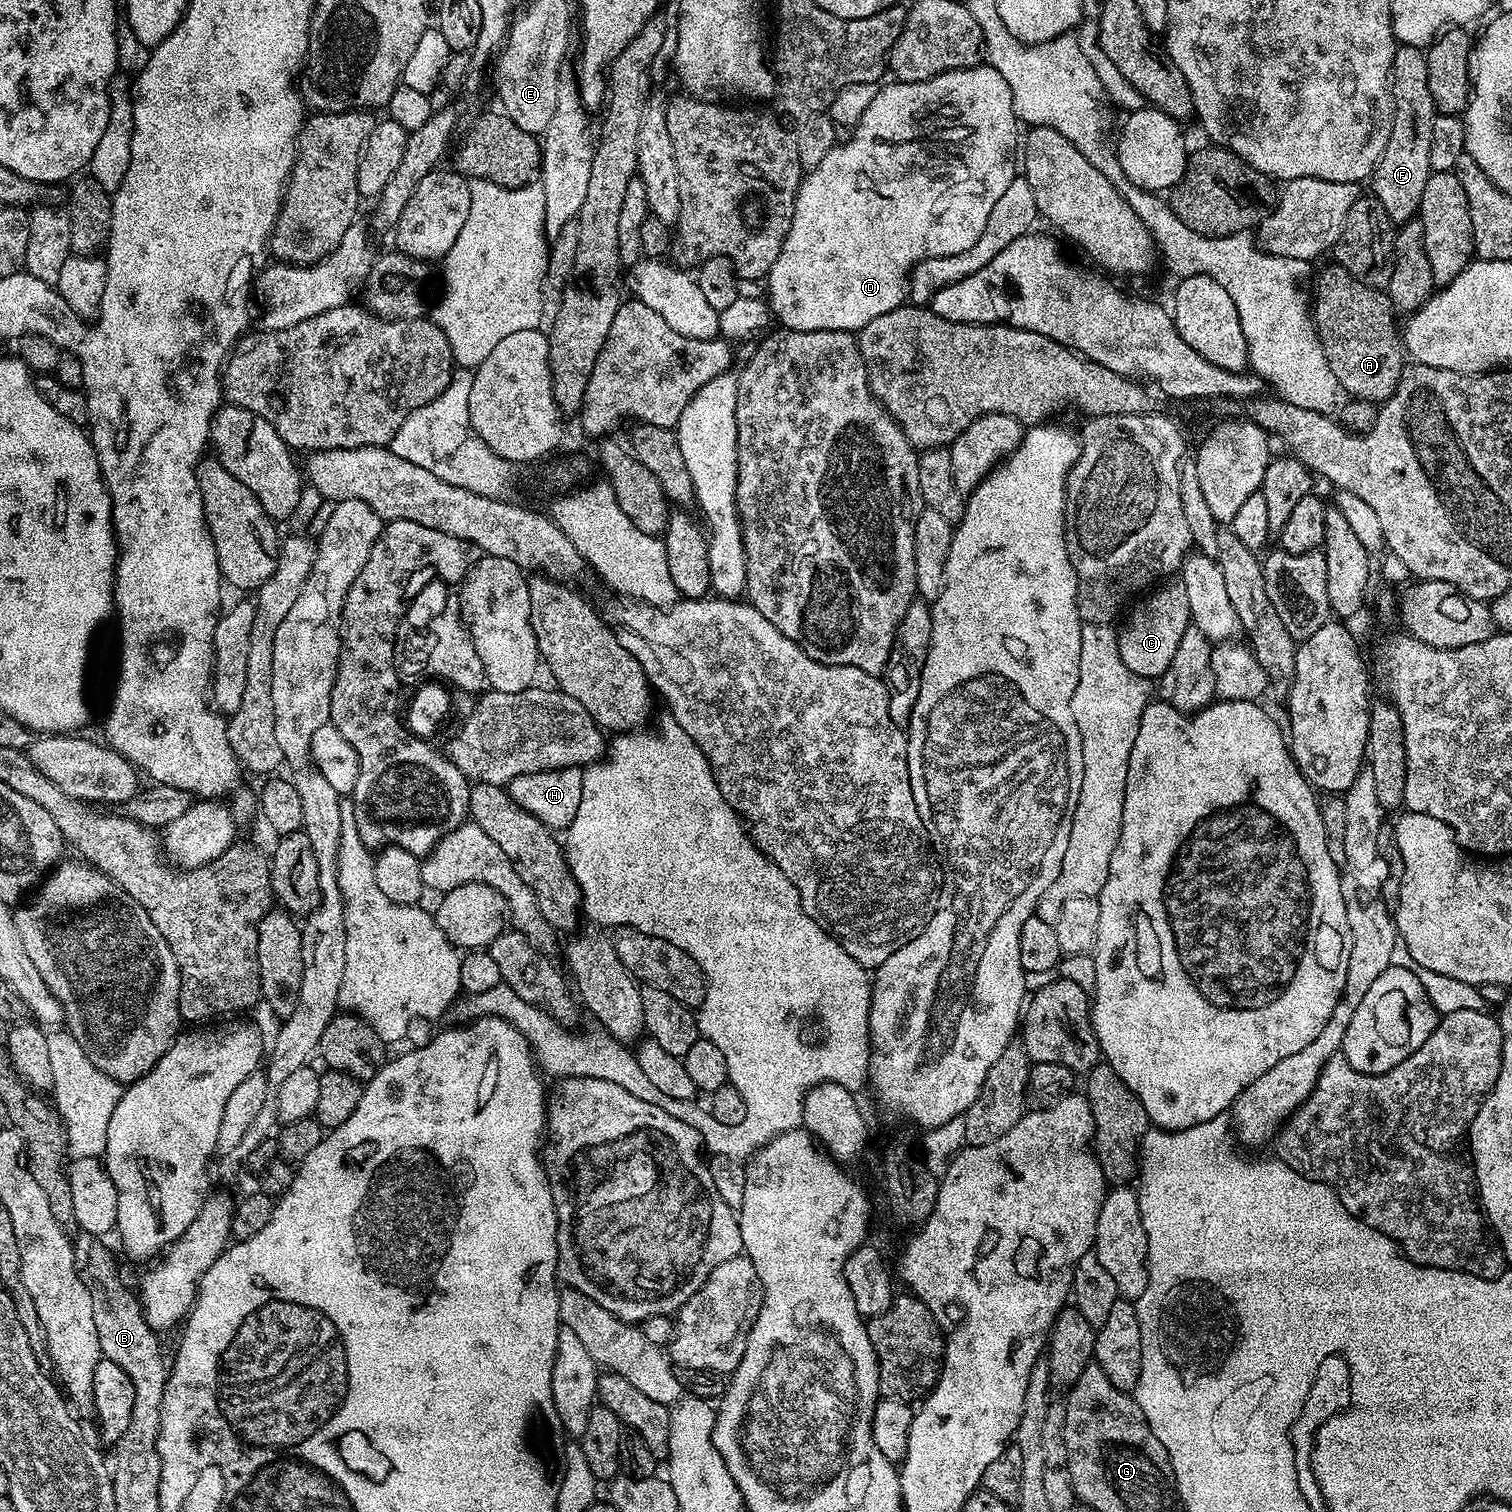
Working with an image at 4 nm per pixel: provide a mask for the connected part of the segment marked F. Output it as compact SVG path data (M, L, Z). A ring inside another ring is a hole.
M1407 46L1397 47L1392 63L1392 129L1386 142L1384 157L1376 164L1370 177L1371 195L1376 197L1382 206L1386 206L1386 214L1390 214L1393 225L1405 224L1419 213L1422 202L1422 190L1426 187L1426 178L1432 172L1430 166L1430 129L1434 127L1437 116L1436 107L1430 98L1430 78L1426 74L1427 55L1419 48Z

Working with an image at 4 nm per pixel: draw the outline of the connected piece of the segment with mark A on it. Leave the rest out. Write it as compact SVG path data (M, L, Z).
M1330 264L1330 267L1321 272L1316 282L1316 300L1312 302L1310 315L1322 342L1326 362L1330 362L1334 378L1349 397L1377 402L1392 397L1406 367L1406 353L1401 333L1398 331L1398 320L1396 324L1395 312L1383 289L1366 286L1340 265Z

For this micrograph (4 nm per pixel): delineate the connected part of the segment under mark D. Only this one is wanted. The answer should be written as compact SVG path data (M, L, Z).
M987 62L976 64L973 68L959 68L953 72L943 72L922 82L902 84L891 82L868 105L863 105L858 119L851 129L852 140L837 143L818 166L807 169L800 181L800 189L796 195L794 218L790 222L790 230L786 234L786 242L774 258L774 266L766 277L766 301L771 315L785 328L794 330L838 330L839 332L859 333L866 322L874 322L878 314L886 314L901 307L910 292L910 273L917 264L930 258L942 258L950 254L962 254L962 250L970 250L978 238L982 238L982 230L986 230L986 218L990 218L990 210L994 210L998 198L1006 191L1010 182L1018 179L1018 121L1014 114L1014 102L1010 94L1010 86L1006 86L1006 78L998 74Z

